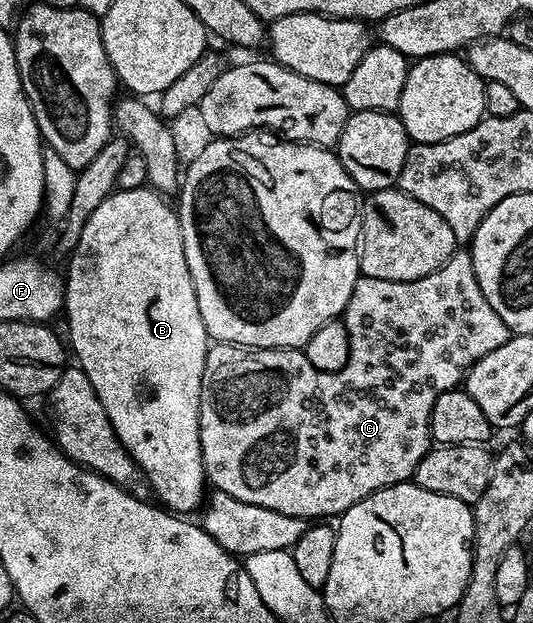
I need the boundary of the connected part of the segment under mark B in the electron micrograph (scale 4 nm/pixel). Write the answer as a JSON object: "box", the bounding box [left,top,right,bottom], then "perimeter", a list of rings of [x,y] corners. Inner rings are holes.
{"box":[65,187,209,515],"perimeter":[[[150,187],[141,189],[119,189],[114,193],[110,193],[105,199],[105,203],[101,203],[101,207],[97,207],[97,211],[93,211],[93,215],[89,215],[89,223],[85,223],[85,231],[81,231],[81,239],[77,243],[75,252],[70,254],[67,265],[67,273],[65,272],[65,318],[67,317],[67,329],[71,332],[71,341],[69,337],[69,349],[77,360],[78,368],[85,371],[85,375],[89,375],[89,383],[93,383],[93,391],[97,391],[97,399],[101,399],[101,407],[105,407],[105,415],[109,415],[109,423],[113,423],[113,431],[117,431],[117,439],[125,447],[125,451],[129,451],[129,455],[134,459],[135,465],[139,468],[140,474],[145,478],[150,492],[156,493],[158,504],[162,508],[176,515],[191,515],[191,512],[198,510],[205,501],[205,490],[208,488],[207,472],[203,470],[203,456],[201,455],[201,443],[199,442],[199,400],[201,399],[201,387],[203,386],[203,372],[205,371],[205,359],[207,358],[207,350],[209,348],[209,338],[207,336],[207,328],[201,319],[201,311],[197,307],[197,295],[193,287],[193,279],[189,275],[189,267],[185,263],[185,251],[183,250],[183,236],[181,235],[181,223],[179,222],[179,214],[176,206],[171,205],[166,196],[162,193],[156,193]]]}

